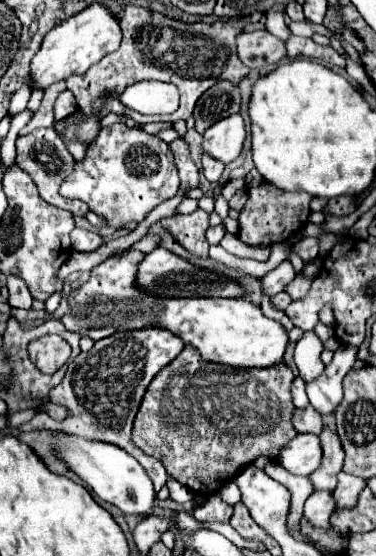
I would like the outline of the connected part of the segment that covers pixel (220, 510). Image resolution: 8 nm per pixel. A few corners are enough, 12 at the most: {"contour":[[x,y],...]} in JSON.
{"contour":[[218,494],[208,504],[194,508],[194,518],[200,522],[228,522],[234,508]]}

